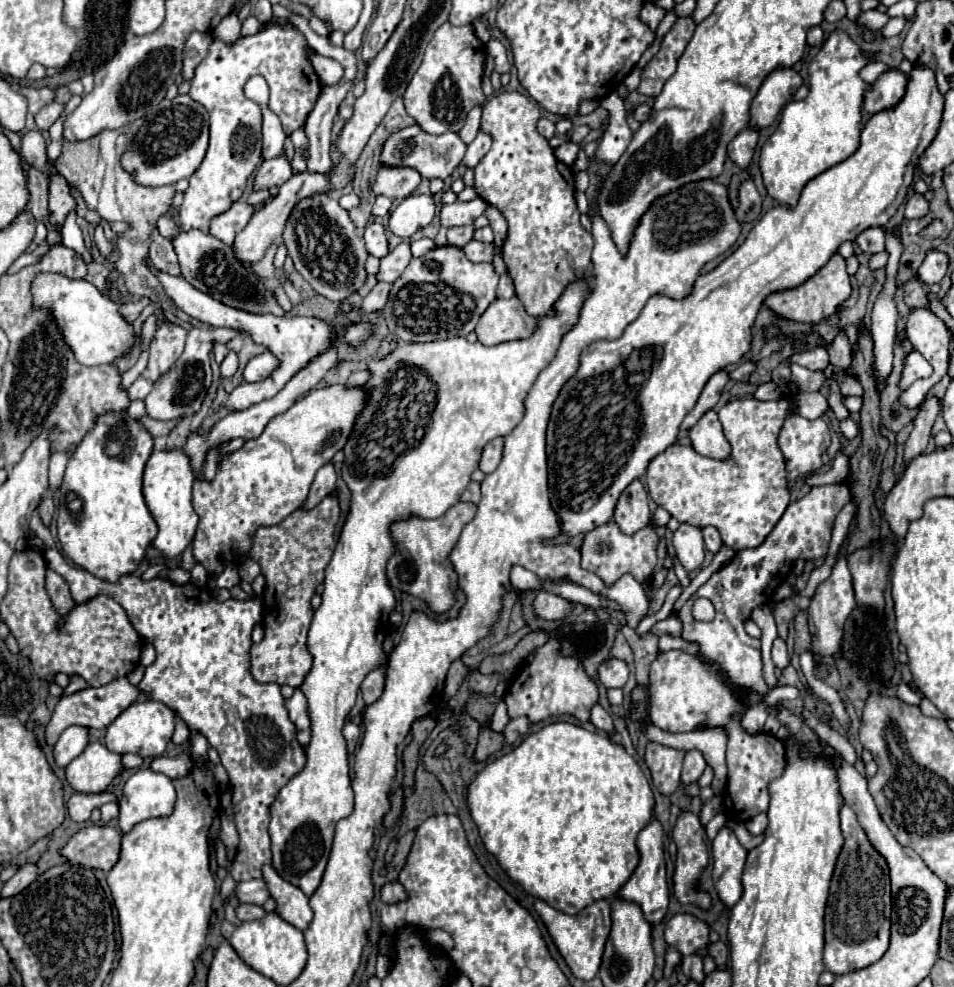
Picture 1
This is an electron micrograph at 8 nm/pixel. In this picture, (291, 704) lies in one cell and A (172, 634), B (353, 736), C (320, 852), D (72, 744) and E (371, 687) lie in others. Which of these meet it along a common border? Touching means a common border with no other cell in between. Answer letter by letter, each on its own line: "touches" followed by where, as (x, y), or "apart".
A: touches (292, 723)
B: apart
C: touches (307, 714)
D: apart
E: apart

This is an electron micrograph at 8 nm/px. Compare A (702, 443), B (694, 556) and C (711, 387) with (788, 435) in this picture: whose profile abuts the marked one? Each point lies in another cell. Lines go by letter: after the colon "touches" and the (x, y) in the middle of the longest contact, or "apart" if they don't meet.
A: apart
B: apart
C: apart

